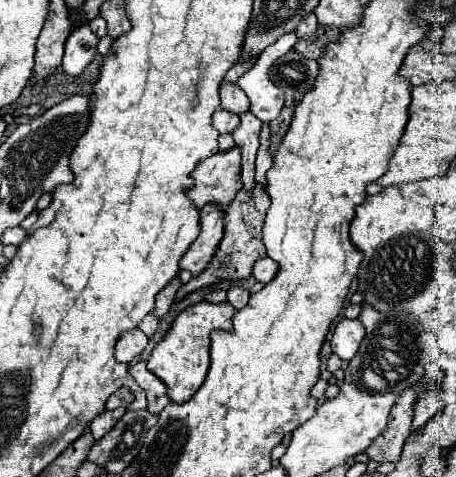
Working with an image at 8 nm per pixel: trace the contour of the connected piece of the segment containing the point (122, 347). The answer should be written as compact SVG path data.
M129 329L121 333L117 345L115 345L115 359L119 363L131 363L133 357L137 357L147 347L147 337L139 329Z

